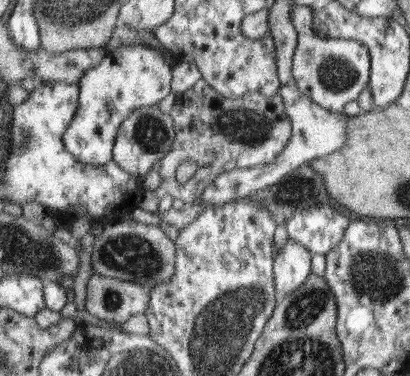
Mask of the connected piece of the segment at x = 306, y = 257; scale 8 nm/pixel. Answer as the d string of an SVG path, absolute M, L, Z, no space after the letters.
M287 241L280 249L275 261L275 286L281 300L287 294L299 289L299 286L310 275L313 255L303 245L295 241Z

